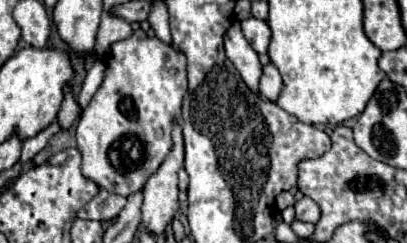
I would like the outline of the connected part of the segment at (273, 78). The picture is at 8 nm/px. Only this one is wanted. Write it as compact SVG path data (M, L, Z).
M271 62L263 66L263 74L261 74L261 82L259 82L259 92L267 100L277 100L277 96L281 92L281 74L277 72L277 68Z

